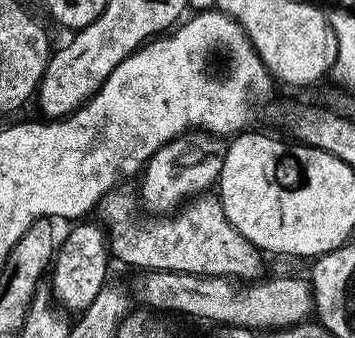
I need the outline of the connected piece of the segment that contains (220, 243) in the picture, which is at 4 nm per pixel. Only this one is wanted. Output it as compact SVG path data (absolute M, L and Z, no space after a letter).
M120 193L107 194L98 207L99 221L108 231L113 259L121 258L126 265L137 266L135 269L140 272L173 270L237 280L256 280L265 273L265 255L226 220L219 197L197 196L167 216L148 216L143 222L137 199Z

